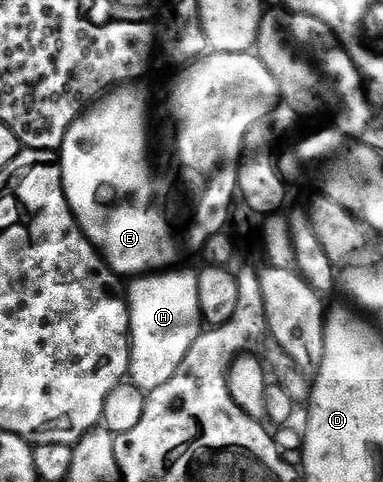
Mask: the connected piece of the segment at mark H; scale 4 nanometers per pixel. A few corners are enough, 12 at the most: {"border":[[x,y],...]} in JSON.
{"border":[[197,274],[127,286],[129,373],[144,392],[203,333]]}

